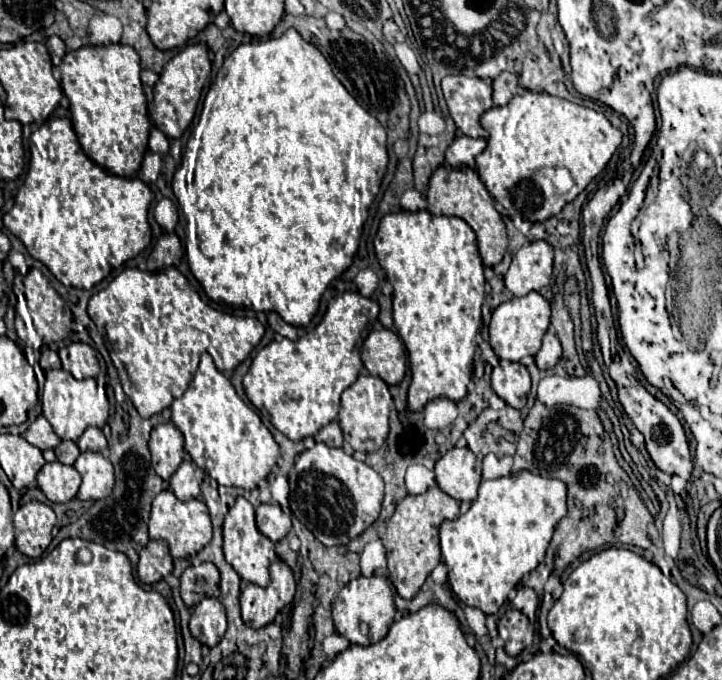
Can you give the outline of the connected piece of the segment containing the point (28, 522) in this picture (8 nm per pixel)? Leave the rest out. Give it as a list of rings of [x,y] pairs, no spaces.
[[[29,502],[29,504],[21,506],[15,512],[13,522],[15,522],[15,546],[17,546],[17,550],[21,554],[29,556],[29,558],[39,558],[45,552],[45,548],[51,544],[51,540],[53,540],[51,530],[55,526],[55,512],[47,504]]]

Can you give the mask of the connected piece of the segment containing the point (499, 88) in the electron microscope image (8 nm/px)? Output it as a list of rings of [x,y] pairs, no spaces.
[[[501,72],[495,80],[493,80],[493,104],[503,106],[507,104],[515,94],[517,94],[517,76],[511,72]]]

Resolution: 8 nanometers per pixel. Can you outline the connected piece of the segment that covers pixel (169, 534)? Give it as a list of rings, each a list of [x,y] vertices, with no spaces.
[[[163,490],[155,496],[153,508],[151,508],[151,518],[149,518],[149,536],[151,540],[167,540],[169,550],[173,558],[191,558],[195,556],[201,548],[205,548],[211,542],[213,530],[211,530],[211,520],[205,502],[201,500],[189,500],[189,502],[179,502],[171,490]]]

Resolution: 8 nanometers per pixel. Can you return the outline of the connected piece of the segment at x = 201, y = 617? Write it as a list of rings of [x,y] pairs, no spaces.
[[[203,598],[191,614],[189,630],[193,638],[197,638],[205,646],[215,646],[227,628],[225,620],[225,608],[217,598]]]

